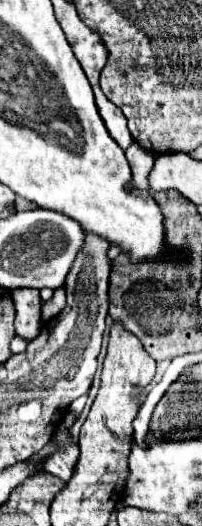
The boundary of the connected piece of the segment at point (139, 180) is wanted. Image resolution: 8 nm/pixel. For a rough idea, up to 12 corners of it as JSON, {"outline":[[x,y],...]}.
{"outline":[[139,144],[125,150],[131,166],[131,186],[149,190],[147,176],[153,168],[153,154]]}

